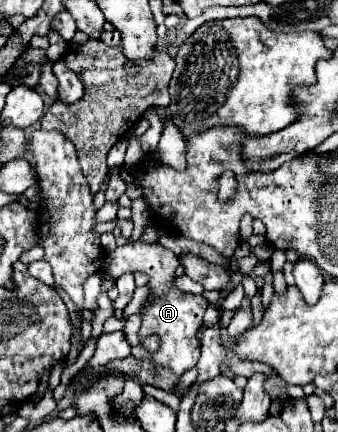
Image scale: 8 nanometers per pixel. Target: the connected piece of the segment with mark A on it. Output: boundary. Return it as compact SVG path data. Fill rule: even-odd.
M134 241L134 243L116 247L114 251L106 253L106 257L102 261L102 271L114 279L118 279L124 273L136 273L136 271L148 275L150 295L148 295L148 301L138 311L142 315L142 325L140 325L138 337L160 335L162 345L154 355L150 355L142 345L136 345L136 347L132 347L132 355L136 359L150 361L158 367L168 367L168 369L172 369L174 375L182 375L188 369L196 367L196 363L200 359L198 331L202 329L202 317L204 317L204 311L208 309L208 301L202 295L184 293L174 285L176 265L180 265L178 257L170 249L162 247L160 243Z

